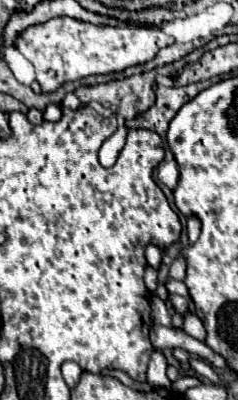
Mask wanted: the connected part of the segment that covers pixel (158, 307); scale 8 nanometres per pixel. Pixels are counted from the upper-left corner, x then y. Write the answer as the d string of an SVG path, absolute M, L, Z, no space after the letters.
M153 297L151 299L151 315L153 315L153 321L155 323L161 323L165 327L171 327L171 315L167 311L165 301L161 301L159 297Z

